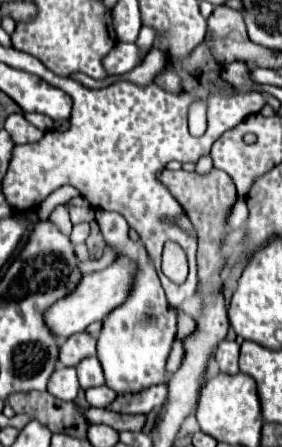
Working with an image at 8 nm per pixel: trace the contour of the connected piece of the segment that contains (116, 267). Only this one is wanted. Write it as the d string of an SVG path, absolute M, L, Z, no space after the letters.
M119 257L107 269L83 275L81 281L77 283L77 287L69 295L61 297L57 303L53 303L51 307L45 309L45 325L49 327L49 331L53 331L53 335L57 339L67 339L73 333L85 331L85 327L91 323L103 321L105 315L109 315L109 311L113 311L113 307L121 305L123 299L129 295L135 271L137 271L137 267L133 261Z

